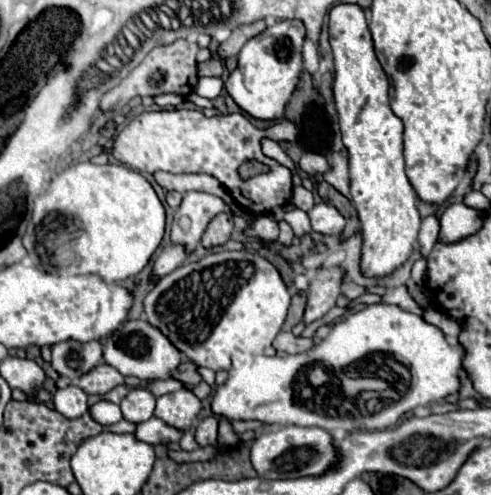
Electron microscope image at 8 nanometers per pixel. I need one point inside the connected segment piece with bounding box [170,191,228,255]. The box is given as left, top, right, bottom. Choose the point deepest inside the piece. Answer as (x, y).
(195, 212)

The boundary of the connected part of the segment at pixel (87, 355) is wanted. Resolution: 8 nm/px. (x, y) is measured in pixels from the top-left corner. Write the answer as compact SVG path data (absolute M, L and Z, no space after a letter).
M64 341L52 347L52 367L56 369L56 373L70 377L72 381L80 379L102 361L104 359L100 341L88 341L88 343Z

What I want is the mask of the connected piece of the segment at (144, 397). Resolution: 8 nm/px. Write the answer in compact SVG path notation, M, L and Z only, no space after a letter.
M142 387L130 389L130 393L122 399L120 409L126 421L130 423L142 423L148 421L154 415L154 405L156 405L156 397Z

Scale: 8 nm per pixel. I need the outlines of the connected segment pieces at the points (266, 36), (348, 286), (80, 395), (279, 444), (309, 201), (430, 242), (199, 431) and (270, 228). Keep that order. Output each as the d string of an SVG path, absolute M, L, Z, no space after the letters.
M278 21L244 43L238 53L238 67L224 81L224 89L244 113L260 121L278 121L284 117L284 107L302 71L304 37L306 31L300 21Z
M352 282L342 284L341 293L349 300L353 300L366 292L365 288Z
M68 385L68 387L58 389L58 391L54 393L54 407L56 407L56 411L62 413L64 417L76 419L76 417L82 417L82 415L88 411L86 399L88 399L88 395L86 395L80 387Z
M282 425L268 429L254 439L250 461L262 479L296 479L324 473L332 463L336 463L336 451L332 447L332 437L320 427Z
M302 185L300 187L294 187L294 193L292 193L292 203L302 209L302 211L310 211L312 205L314 205L314 197L310 191L306 191Z
M434 215L422 217L422 227L420 227L420 233L418 233L418 245L420 245L422 257L426 257L432 251L434 243L438 241L438 237L436 237L438 229L440 229L440 225L438 225L438 219Z
M212 415L212 417L204 417L198 427L196 427L196 441L198 445L214 445L216 443L216 437L218 437L218 419Z
M262 215L262 217L256 217L252 221L248 221L248 227L244 231L248 237L258 237L258 239L266 239L266 241L276 241L278 237L278 223L268 217L268 215Z

